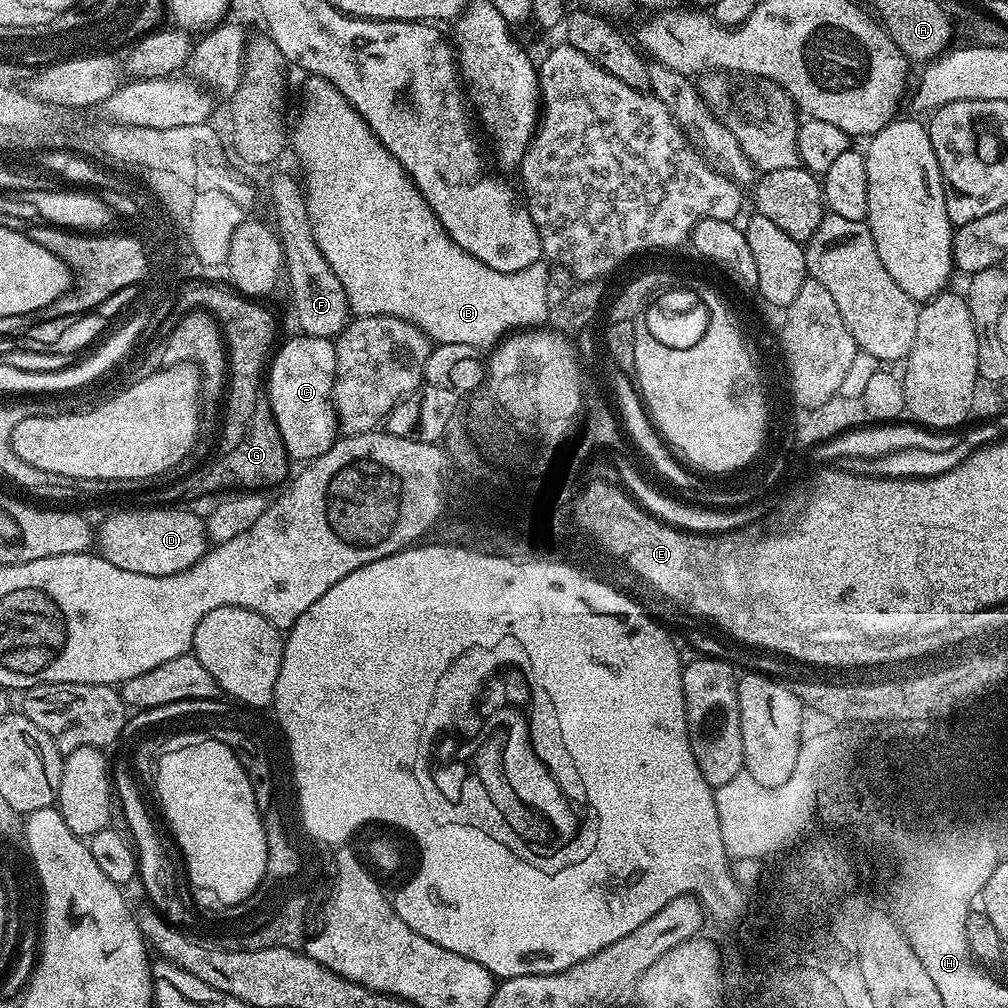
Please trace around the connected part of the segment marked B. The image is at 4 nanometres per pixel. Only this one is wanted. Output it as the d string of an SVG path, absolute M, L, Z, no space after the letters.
M312 76L309 81L304 88L304 105L296 129L290 132L290 144L296 147L304 171L314 242L318 242L318 250L330 262L334 274L338 274L351 311L356 316L397 316L418 325L436 344L469 344L481 350L487 349L487 344L495 345L513 330L543 325L550 309L549 265L541 262L526 266L521 272L499 272L462 250L448 236L442 222L438 222L434 210L430 210L404 167L382 146L358 110L346 102L330 81L321 76Z

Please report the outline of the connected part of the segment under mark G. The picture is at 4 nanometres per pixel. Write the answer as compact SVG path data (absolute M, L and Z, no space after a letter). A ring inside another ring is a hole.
M204 282L196 288L184 288L178 297L181 309L208 312L224 334L230 373L226 384L226 403L223 405L224 433L220 436L216 457L207 468L200 468L185 480L168 484L161 490L159 503L164 506L188 502L184 500L192 500L195 496L208 496L223 484L245 484L244 488L248 490L267 490L271 484L283 485L290 476L288 451L276 425L272 403L268 396L260 396L260 387L244 384L244 376L240 376L240 372L256 372L256 368L266 368L266 361L273 355L277 343L276 320L260 305L263 303L245 296L227 283L218 283Z

